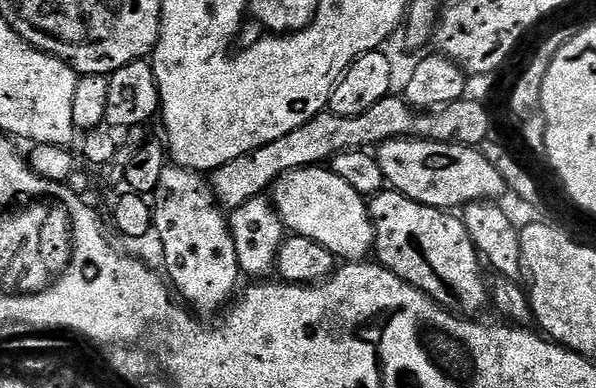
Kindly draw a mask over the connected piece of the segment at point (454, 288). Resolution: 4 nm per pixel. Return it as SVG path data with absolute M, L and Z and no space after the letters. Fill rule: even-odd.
M385 189L371 196L368 216L372 218L374 259L381 267L390 269L454 315L476 317L484 306L489 306L485 268L459 214L427 207L407 199L401 191Z

